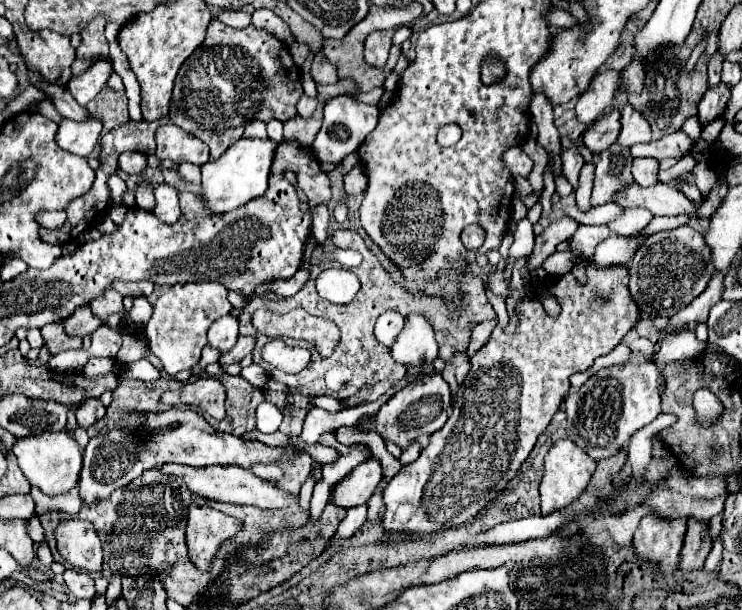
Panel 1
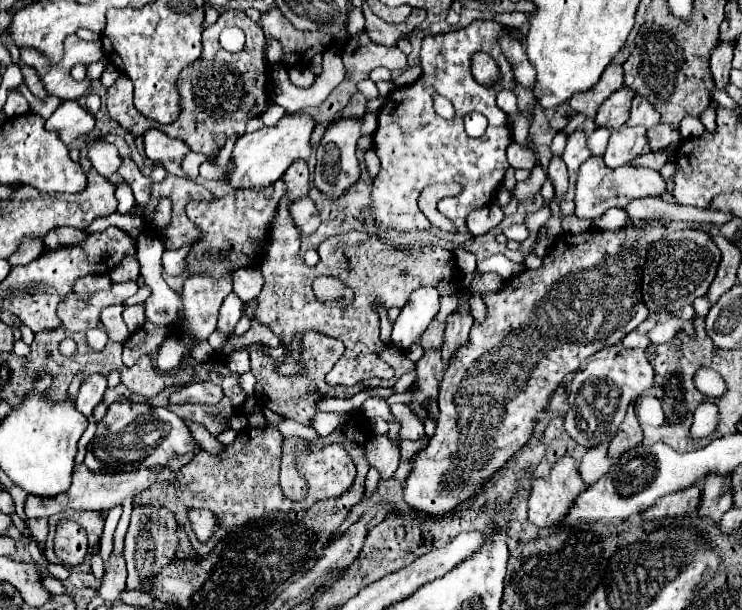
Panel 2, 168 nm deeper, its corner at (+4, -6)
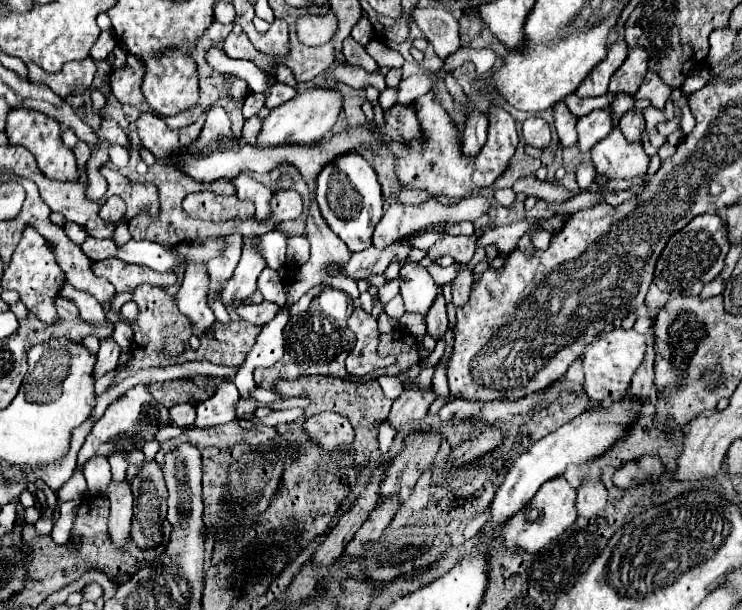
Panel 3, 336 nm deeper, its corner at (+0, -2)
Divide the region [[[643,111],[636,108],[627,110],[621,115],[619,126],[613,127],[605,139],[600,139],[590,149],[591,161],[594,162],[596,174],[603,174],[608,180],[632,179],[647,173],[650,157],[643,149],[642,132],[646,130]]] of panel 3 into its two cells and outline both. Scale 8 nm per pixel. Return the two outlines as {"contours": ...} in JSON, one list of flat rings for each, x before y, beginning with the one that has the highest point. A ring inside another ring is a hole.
{"contours":[[[636,108,625,111,619,122,624,136,631,142,643,141,642,132,646,130,646,125,644,125,643,111,638,111]],[[613,127,605,139,600,139,590,149,596,174,603,174,608,180,643,176,647,173,650,157,642,146,642,142,626,139,621,127]]]}

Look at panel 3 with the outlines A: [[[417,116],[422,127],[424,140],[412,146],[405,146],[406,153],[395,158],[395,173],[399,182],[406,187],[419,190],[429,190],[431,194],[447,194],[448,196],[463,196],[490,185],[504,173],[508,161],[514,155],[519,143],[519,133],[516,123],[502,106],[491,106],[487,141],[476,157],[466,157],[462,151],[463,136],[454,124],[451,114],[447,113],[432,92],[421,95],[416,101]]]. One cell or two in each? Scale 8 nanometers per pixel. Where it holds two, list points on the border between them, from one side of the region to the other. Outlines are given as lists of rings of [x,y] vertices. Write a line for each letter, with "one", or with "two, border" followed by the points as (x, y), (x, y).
A: one

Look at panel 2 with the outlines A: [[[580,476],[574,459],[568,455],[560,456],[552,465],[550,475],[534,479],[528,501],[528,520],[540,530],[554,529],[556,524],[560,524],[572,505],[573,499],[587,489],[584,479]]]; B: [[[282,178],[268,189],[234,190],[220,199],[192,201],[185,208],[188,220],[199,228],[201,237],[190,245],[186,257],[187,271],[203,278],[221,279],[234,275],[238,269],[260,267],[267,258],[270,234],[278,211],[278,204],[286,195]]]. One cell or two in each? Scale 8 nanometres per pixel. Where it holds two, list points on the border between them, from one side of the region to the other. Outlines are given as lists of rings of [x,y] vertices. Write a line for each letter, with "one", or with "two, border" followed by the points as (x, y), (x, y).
A: one
B: one

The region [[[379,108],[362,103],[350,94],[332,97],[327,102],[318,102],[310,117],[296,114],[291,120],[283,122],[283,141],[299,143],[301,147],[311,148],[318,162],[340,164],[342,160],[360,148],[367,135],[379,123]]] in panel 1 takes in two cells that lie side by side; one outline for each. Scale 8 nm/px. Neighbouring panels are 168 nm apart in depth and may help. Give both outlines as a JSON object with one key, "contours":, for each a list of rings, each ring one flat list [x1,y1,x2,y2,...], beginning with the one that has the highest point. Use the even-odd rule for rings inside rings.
{"contours":[[[341,94,325,102,323,125,312,142,311,149,318,162,340,164,342,160,360,148,367,135,372,133,379,123,379,108,362,103,350,94]],[[326,101,318,102,316,110,310,117,296,114,291,120,283,122,283,141,292,141,299,143,301,147,311,148,312,142,315,141,316,134,323,125,323,108]]]}

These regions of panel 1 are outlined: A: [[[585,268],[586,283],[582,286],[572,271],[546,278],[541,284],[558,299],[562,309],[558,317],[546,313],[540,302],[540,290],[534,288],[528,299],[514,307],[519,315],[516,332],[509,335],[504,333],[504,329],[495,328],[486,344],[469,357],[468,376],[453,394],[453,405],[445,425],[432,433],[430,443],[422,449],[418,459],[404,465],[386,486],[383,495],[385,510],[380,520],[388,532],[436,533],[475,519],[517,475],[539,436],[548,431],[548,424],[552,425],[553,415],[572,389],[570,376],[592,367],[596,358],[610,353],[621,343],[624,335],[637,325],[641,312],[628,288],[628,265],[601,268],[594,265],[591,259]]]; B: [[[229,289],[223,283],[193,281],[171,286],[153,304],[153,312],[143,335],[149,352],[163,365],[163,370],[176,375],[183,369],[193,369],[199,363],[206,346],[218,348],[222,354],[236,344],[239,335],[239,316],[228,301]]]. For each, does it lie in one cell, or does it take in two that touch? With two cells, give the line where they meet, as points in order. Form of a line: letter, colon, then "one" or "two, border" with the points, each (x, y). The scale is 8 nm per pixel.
A: one
B: two, border (232, 312), (220, 316), (207, 329), (206, 342), (208, 344)

